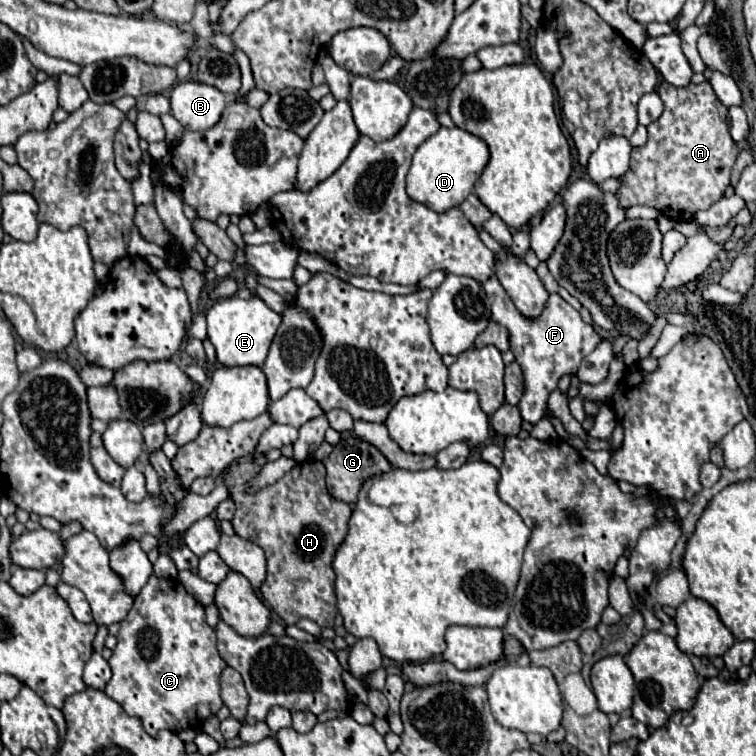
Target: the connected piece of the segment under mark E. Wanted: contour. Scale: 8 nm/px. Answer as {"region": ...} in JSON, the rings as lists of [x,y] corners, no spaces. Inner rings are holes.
{"region":[[[237,296],[221,298],[207,308],[207,338],[215,346],[217,360],[223,366],[261,366],[279,324],[281,316],[257,296],[249,300]]]}

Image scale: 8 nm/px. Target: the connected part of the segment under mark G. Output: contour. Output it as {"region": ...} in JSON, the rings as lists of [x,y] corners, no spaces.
{"region":[[[345,436],[339,440],[339,444],[333,446],[333,452],[323,460],[325,468],[327,468],[327,490],[335,500],[347,502],[347,504],[355,504],[357,502],[357,494],[361,490],[361,484],[365,480],[369,480],[369,476],[377,476],[383,472],[391,470],[391,464],[387,462],[387,458],[371,444],[355,438],[355,436]]]}

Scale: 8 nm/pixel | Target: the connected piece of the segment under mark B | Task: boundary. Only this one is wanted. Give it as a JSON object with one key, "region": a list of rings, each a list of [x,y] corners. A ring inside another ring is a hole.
{"region":[[[179,82],[171,92],[171,114],[185,130],[209,130],[221,118],[227,98],[221,90],[201,82]]]}

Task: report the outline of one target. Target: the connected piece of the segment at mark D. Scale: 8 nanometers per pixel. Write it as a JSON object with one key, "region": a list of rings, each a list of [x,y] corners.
{"region":[[[441,126],[413,154],[413,164],[407,174],[407,194],[415,202],[421,202],[427,208],[441,214],[453,206],[459,206],[471,194],[473,184],[481,176],[487,162],[489,148],[479,136],[457,126],[455,128]]]}

